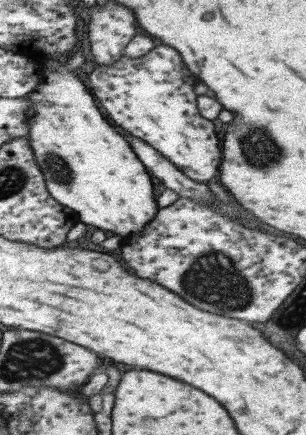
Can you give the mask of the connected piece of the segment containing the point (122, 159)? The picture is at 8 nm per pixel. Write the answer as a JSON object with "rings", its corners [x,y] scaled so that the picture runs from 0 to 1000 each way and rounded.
{"rings":[[[252,115],[239,124],[239,136],[212,143],[212,149],[193,149],[193,143],[163,138],[137,145],[134,156],[150,182],[114,211],[88,221],[111,239],[98,253],[105,260],[105,276],[95,278],[101,285],[98,329],[105,329],[121,375],[144,395],[157,437],[173,457],[248,487],[271,515],[395,540],[408,554],[422,545],[461,540],[526,483],[513,467],[516,453],[507,453],[507,425],[480,384],[425,338],[415,320],[402,320],[389,299],[363,292],[356,278],[330,264],[324,246],[310,241],[307,221],[284,209],[271,186],[252,177],[245,159],[271,149],[278,140],[284,140],[284,126],[271,115]]]}

